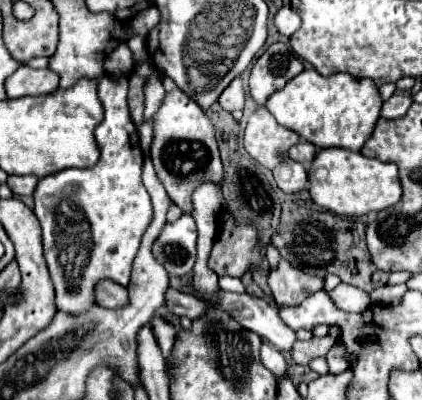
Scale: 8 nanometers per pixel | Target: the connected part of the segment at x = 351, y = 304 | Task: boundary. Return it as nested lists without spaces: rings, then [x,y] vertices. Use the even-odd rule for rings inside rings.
[[[339,283],[331,295],[337,299],[337,303],[341,303],[341,309],[347,312],[362,312],[371,304],[366,292],[345,283]]]

